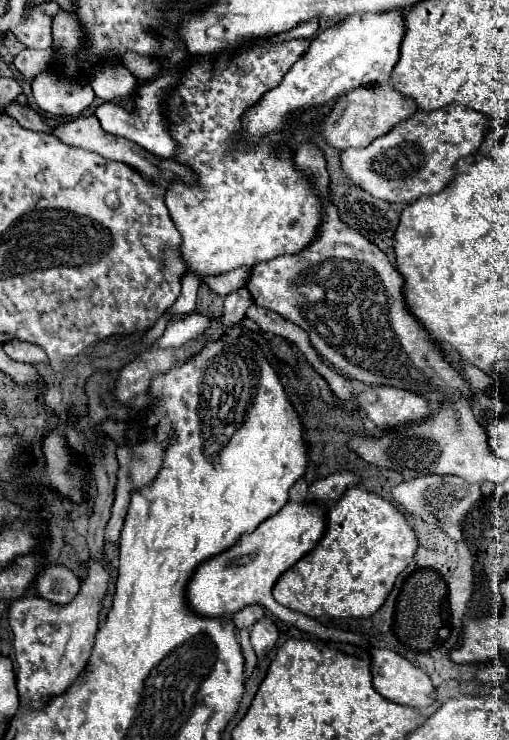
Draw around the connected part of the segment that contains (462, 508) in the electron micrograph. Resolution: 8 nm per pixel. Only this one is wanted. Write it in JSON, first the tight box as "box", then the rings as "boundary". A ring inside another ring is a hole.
{"box":[393,476,481,524],"boundary":[[[419,476],[415,480],[409,482],[401,482],[393,488],[393,498],[411,514],[423,518],[427,524],[437,524],[441,518],[449,518],[451,522],[459,522],[469,510],[471,506],[481,498],[481,490],[479,484],[467,484],[465,480],[457,478],[457,476]]]}

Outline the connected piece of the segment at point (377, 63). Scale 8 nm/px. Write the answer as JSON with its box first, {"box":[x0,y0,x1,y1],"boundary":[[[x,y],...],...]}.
{"box":[243,10,405,142],"boundary":[[[391,10],[389,14],[353,14],[353,18],[345,18],[345,22],[339,22],[327,30],[323,30],[309,46],[309,50],[303,54],[301,60],[293,64],[293,68],[287,72],[281,86],[269,90],[263,100],[249,110],[249,114],[243,118],[245,124],[245,136],[249,136],[251,142],[257,142],[257,138],[269,134],[271,130],[277,130],[283,126],[283,122],[293,114],[301,112],[325,102],[331,102],[359,86],[369,84],[381,84],[387,82],[391,76],[393,66],[399,60],[399,44],[405,34],[405,10]]]}

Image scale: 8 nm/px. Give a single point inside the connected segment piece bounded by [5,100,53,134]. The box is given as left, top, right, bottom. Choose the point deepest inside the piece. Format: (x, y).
(25, 115)

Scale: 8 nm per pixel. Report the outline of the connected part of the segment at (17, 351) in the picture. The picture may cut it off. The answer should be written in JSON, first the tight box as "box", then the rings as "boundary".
{"box":[3,340,49,364],"boundary":[[[9,340],[3,344],[3,350],[9,358],[17,360],[17,362],[27,362],[27,364],[47,364],[49,358],[43,352],[43,348],[29,344],[29,342],[21,342],[21,340]]]}

